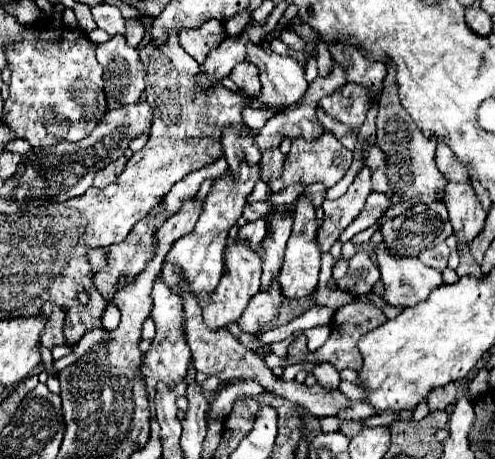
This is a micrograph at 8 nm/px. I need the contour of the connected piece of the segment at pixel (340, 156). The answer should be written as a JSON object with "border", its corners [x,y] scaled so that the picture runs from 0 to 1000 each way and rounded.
{"border":[[[653,285],[640,307],[620,307],[620,303],[596,303],[592,316],[588,316],[588,329],[584,338],[576,342],[572,351],[572,368],[568,368],[568,381],[560,390],[552,390],[543,399],[543,407],[552,416],[568,416],[576,412],[580,403],[592,403],[592,399],[636,399],[636,394],[648,394],[661,412],[669,403],[677,403],[681,394],[693,390],[693,381],[701,377],[701,368],[709,364],[709,351],[713,351],[713,333],[705,325],[697,325],[689,316],[689,307],[669,290],[669,285]]]}

